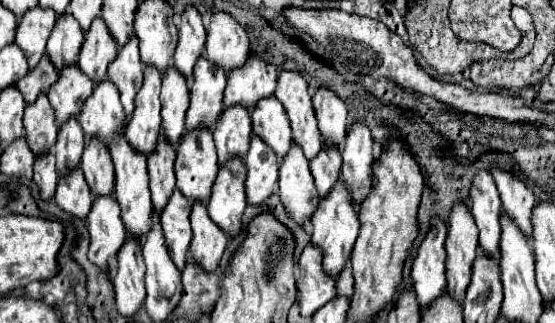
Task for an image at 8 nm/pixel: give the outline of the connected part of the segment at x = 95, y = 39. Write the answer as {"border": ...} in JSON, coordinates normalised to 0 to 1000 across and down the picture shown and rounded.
{"border":[[[177,53],[162,96],[155,96],[151,146],[141,170],[141,207],[151,232],[166,245],[169,263],[180,263],[195,232],[195,201],[209,183],[213,146],[205,121],[198,121],[191,77],[184,77],[184,59]]]}

